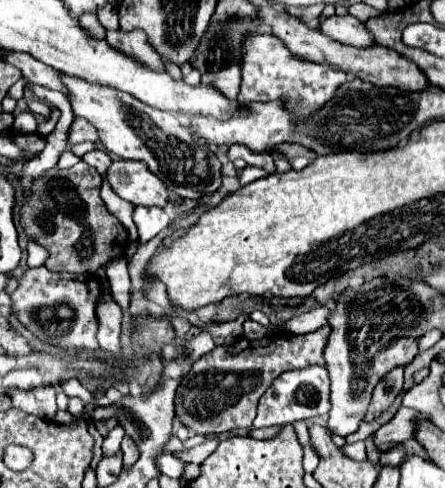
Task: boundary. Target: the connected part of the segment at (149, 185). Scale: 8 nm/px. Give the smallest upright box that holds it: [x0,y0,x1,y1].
[108,161,168,207]

